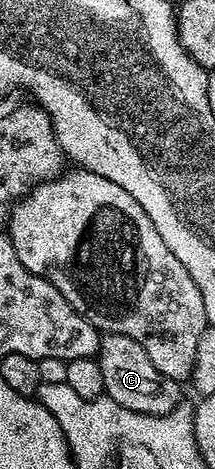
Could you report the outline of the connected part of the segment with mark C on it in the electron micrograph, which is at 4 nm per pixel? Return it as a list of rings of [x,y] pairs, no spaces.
[[[104,333],[99,340],[97,357],[101,373],[105,375],[106,397],[112,398],[117,404],[142,414],[170,414],[180,401],[180,383],[164,378],[153,360],[149,360],[149,352],[145,352],[137,340],[129,340],[129,336],[120,334]]]

